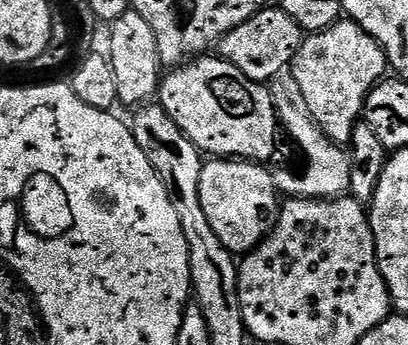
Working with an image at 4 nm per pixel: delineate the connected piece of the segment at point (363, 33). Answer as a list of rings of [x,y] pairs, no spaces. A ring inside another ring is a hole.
[[[341,19],[317,33],[307,34],[301,40],[290,66],[290,74],[292,73],[293,79],[296,80],[296,89],[301,97],[299,100],[308,116],[335,145],[344,147],[351,142],[352,129],[361,120],[368,92],[389,72],[389,69],[388,57],[384,54],[383,47],[357,21]]]

